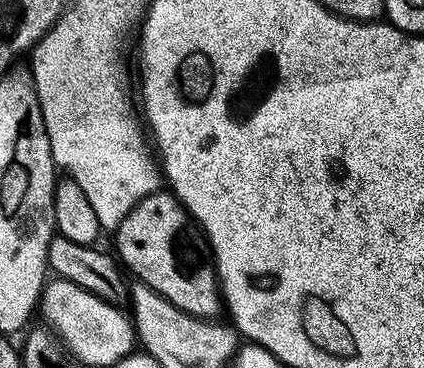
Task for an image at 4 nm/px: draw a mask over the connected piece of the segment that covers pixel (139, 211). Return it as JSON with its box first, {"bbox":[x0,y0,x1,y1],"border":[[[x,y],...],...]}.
{"bbox":[116,190,223,318],"border":[[[157,190],[144,197],[120,222],[116,237],[117,259],[129,275],[130,272],[134,275],[135,281],[152,286],[172,306],[180,306],[180,310],[193,316],[214,318],[219,315],[217,312],[223,311],[218,273],[214,271],[211,257],[204,254],[204,244],[194,221],[173,192]]]}

